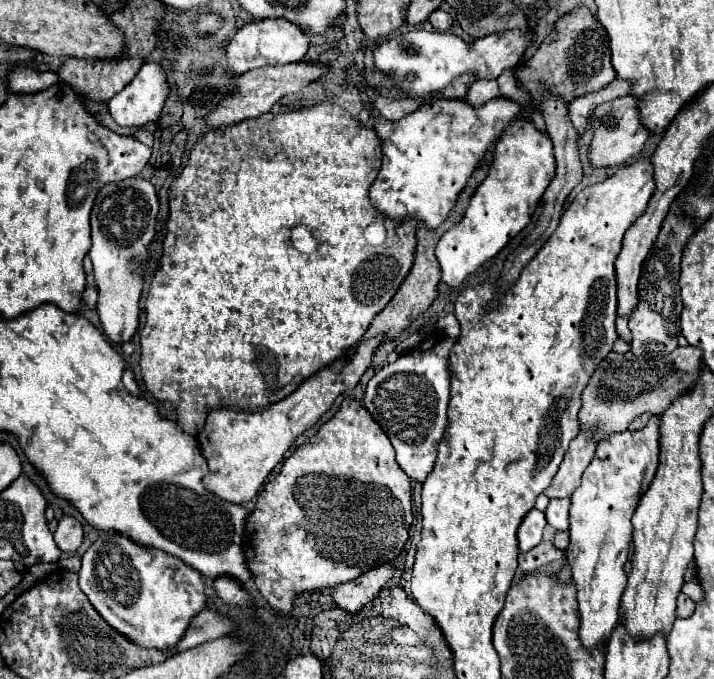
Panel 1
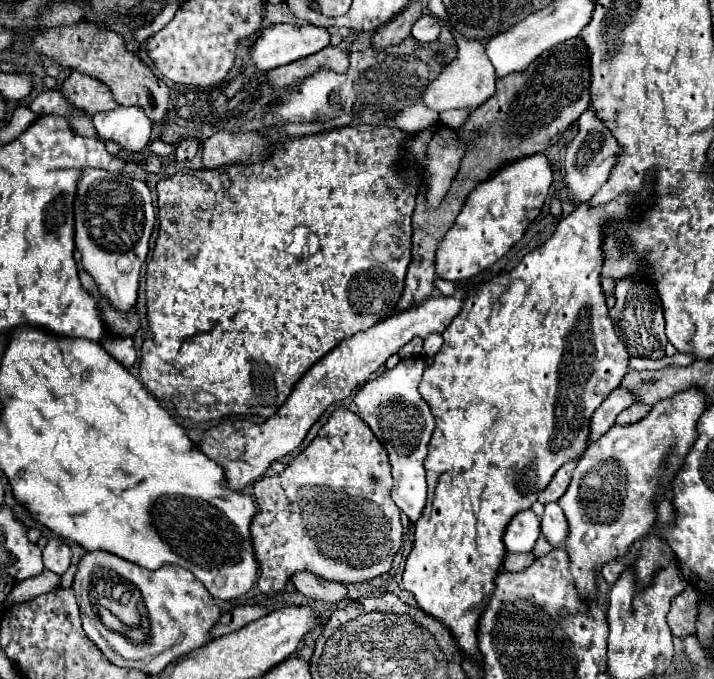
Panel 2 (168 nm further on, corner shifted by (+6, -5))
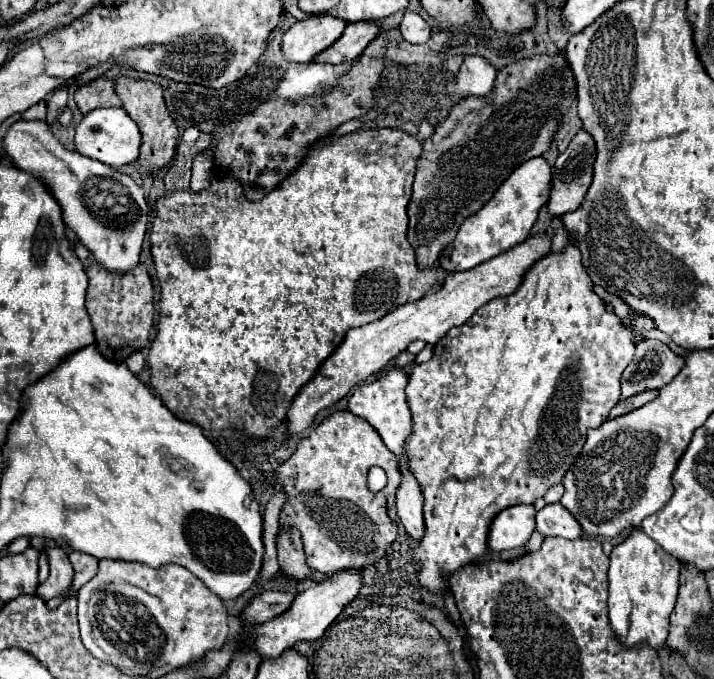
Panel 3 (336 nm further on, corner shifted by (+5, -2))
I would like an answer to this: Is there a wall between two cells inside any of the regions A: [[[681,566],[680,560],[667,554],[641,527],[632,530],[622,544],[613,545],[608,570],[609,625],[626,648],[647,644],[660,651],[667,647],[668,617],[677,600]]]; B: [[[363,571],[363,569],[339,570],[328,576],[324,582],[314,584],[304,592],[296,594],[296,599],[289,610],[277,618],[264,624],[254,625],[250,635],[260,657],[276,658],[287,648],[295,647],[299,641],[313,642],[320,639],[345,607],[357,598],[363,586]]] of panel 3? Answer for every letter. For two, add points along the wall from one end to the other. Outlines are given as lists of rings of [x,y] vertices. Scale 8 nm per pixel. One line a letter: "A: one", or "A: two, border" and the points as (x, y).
A: one
B: one

